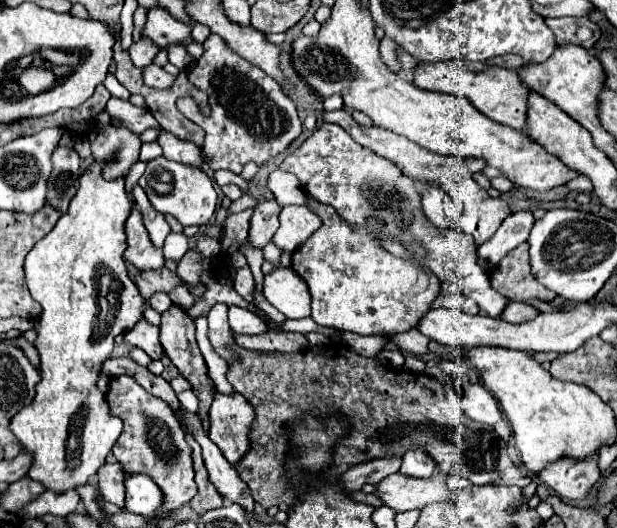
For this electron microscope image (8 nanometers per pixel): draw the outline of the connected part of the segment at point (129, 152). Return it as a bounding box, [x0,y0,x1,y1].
[88,127,140,180]

